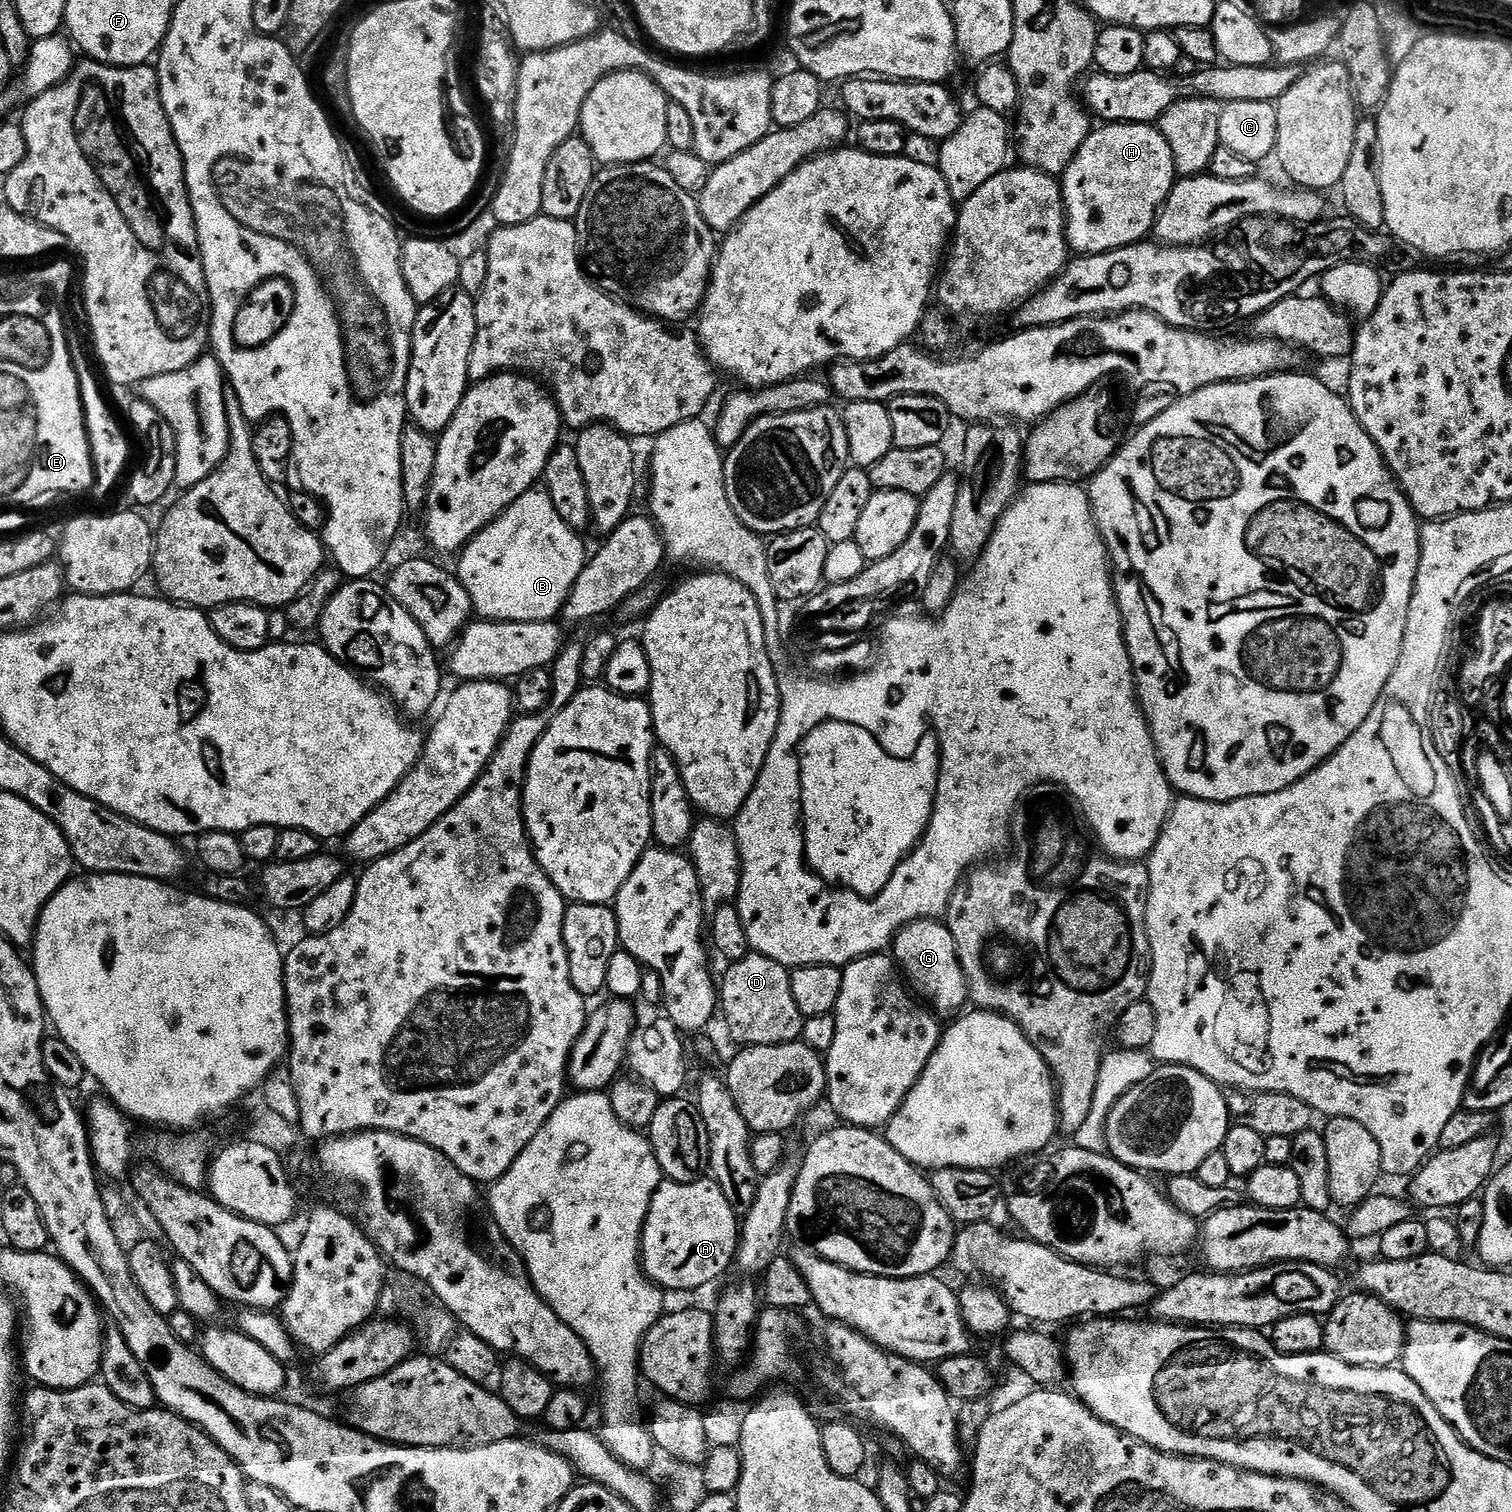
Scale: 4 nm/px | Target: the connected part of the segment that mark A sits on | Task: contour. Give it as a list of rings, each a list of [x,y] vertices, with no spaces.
[[[711,1178],[691,1180],[683,1184],[677,1180],[665,1179],[652,1195],[644,1228],[640,1232],[640,1263],[644,1275],[661,1290],[692,1292],[704,1288],[716,1280],[727,1268],[733,1267],[738,1243],[738,1212],[726,1202],[726,1194]]]

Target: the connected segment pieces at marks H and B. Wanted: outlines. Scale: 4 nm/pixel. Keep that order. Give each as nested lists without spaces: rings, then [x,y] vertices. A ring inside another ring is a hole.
[[[1113,124],[1089,131],[1084,145],[1062,172],[1066,241],[1073,253],[1093,256],[1141,243],[1153,231],[1157,215],[1178,179],[1170,146],[1159,127],[1150,124]]]
[[[536,491],[521,494],[509,508],[473,536],[459,553],[460,565],[454,568],[454,572],[466,590],[472,611],[477,617],[510,622],[556,620],[578,574],[582,574],[586,563],[583,542],[576,537],[579,535],[572,525],[554,510],[554,502],[550,502],[547,491]]]

